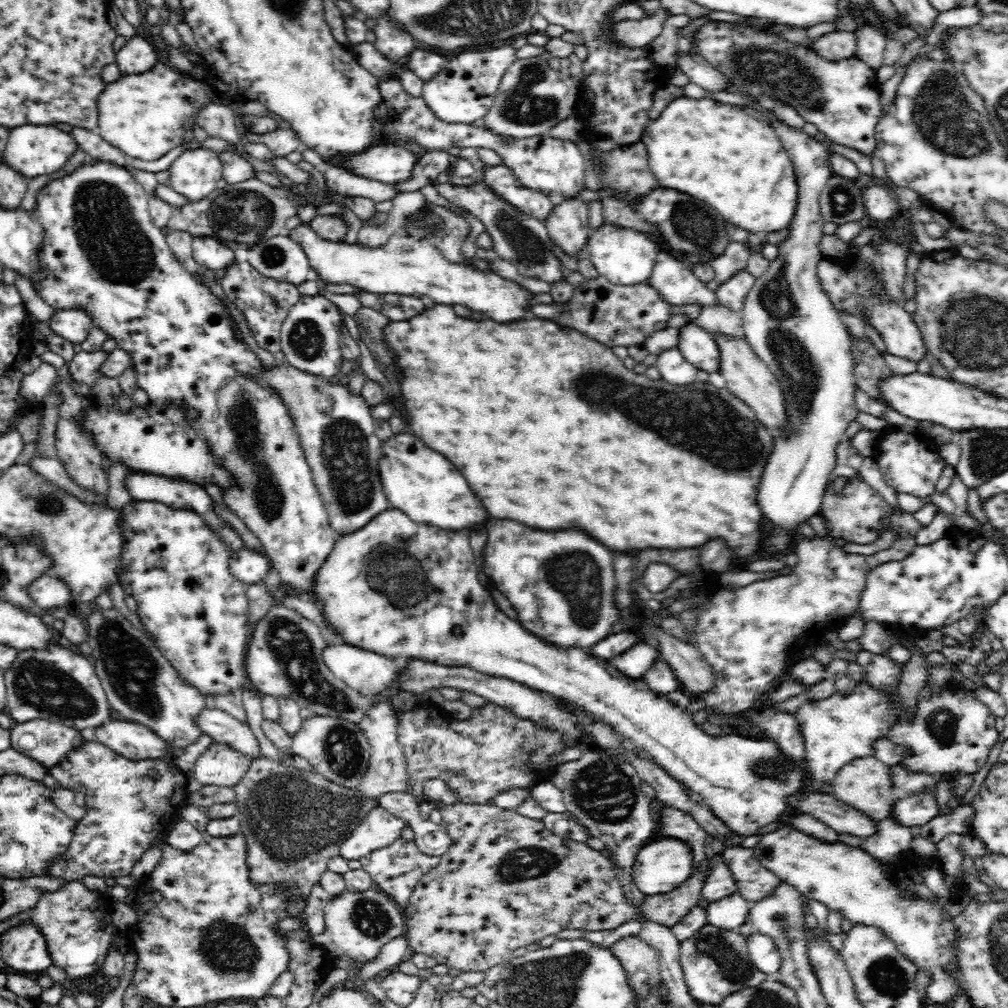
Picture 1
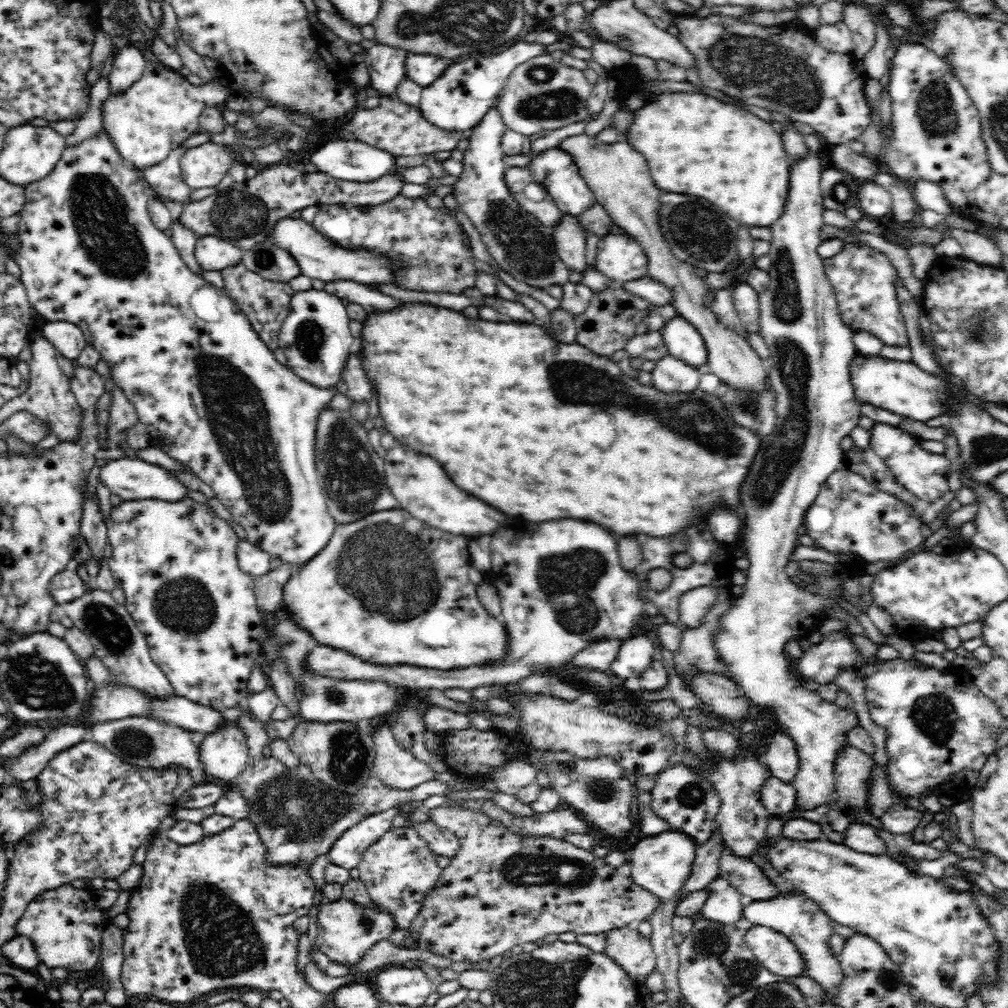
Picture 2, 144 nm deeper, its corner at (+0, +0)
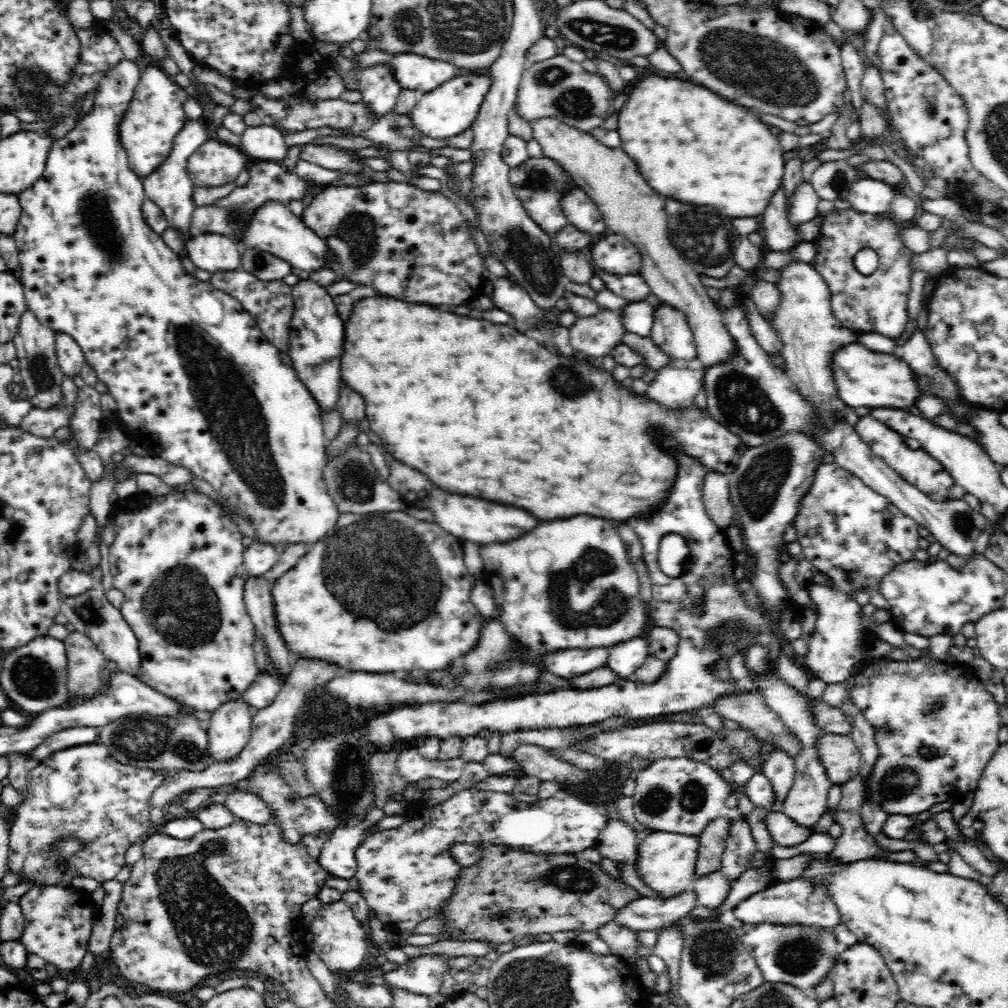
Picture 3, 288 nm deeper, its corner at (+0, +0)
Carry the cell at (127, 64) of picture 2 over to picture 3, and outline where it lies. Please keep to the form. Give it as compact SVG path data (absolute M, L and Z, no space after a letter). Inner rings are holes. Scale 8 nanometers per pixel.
M122 62L114 70L110 70L100 86L94 92L94 102L92 110L78 122L78 126L64 138L54 140L46 158L46 168L44 176L28 190L18 194L18 202L22 206L22 218L18 220L18 228L14 232L14 240L18 244L18 254L20 254L20 268L22 268L22 286L26 292L26 304L28 310L36 312L36 318L42 322L44 328L54 330L56 334L68 334L72 336L80 350L84 352L86 362L90 368L94 368L98 382L102 382L108 388L108 394L116 402L116 420L124 424L126 428L126 438L130 442L144 442L152 454L152 458L162 458L172 466L180 466L194 476L204 478L214 486L216 492L222 492L226 498L230 498L234 504L244 508L252 516L252 526L260 532L260 542L268 544L278 544L286 540L288 544L298 544L306 542L308 546L314 546L320 538L326 536L326 532L334 530L338 524L342 510L338 510L338 504L334 504L334 498L328 492L326 480L324 480L324 468L328 462L326 456L326 440L324 440L324 416L320 414L320 408L316 406L314 398L306 390L306 384L298 378L296 370L286 366L280 358L280 350L270 344L264 338L264 332L258 328L258 322L254 316L242 306L240 300L232 300L226 292L220 292L208 282L202 282L200 276L188 274L176 252L172 252L162 236L154 232L148 222L142 216L142 204L146 200L144 192L144 182L142 178L130 168L128 154L122 146L120 140L120 124L122 118L126 116L126 110L130 108L130 102L134 98L134 90L138 88L138 82L142 78L142 72L136 68L136 64Z

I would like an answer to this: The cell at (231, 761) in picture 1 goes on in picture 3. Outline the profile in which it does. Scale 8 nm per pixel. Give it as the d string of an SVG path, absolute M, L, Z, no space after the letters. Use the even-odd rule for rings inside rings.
M238 698L222 704L214 712L206 712L200 720L208 734L210 756L214 760L230 760L250 742L254 708L246 698Z

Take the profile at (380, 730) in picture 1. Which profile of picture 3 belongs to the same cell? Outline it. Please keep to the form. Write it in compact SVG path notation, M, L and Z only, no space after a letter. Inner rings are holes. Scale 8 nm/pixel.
M404 748L396 754L396 774L400 774L406 784L436 778L444 782L454 782L462 776L466 768L466 760L454 758L454 760L426 760L418 748Z

